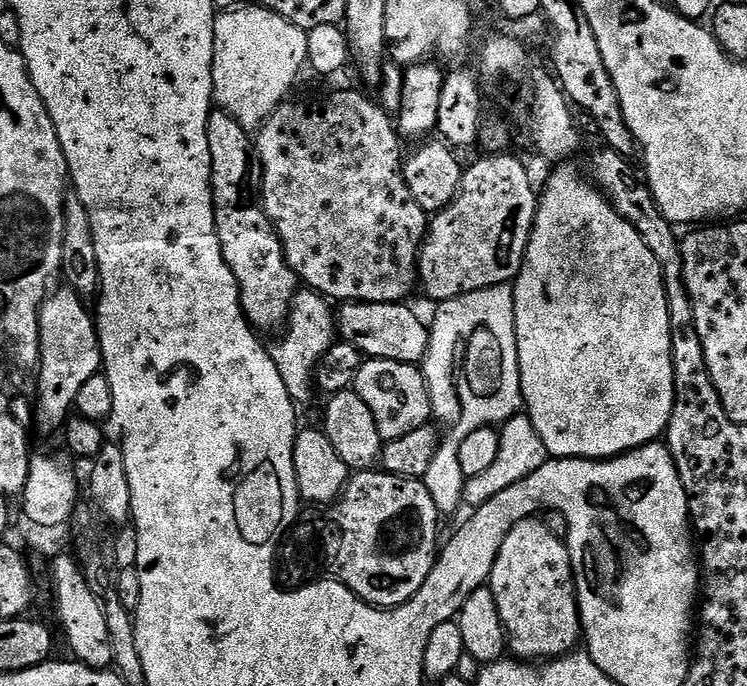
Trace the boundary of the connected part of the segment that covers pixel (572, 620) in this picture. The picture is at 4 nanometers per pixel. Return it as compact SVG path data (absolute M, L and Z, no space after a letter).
M539 519L519 520L510 530L510 534L506 534L502 550L498 550L494 570L488 575L486 587L492 591L500 620L504 624L506 644L513 657L524 662L543 662L566 656L581 643L576 579L572 576L572 559L567 543L550 534L550 530Z

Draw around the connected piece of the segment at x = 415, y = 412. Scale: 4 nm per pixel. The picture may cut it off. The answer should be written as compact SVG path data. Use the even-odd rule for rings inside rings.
M365 359L357 372L354 391L366 402L378 426L381 441L403 438L410 430L418 430L433 419L428 382L417 365L393 360Z

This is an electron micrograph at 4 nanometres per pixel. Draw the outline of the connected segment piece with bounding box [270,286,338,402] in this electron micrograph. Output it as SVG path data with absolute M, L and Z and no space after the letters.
M301 287L294 294L292 304L288 308L287 327L283 329L284 337L276 345L271 345L274 366L278 366L278 374L293 401L301 402L300 400L311 398L316 368L321 358L338 340L338 316L334 308L332 312L331 306L333 307L329 297L310 287Z

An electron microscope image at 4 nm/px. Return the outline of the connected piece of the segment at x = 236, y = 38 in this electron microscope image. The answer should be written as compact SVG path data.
M245 6L224 10L216 17L214 26L214 62L212 63L212 98L215 107L236 119L243 128L259 130L268 121L273 110L285 103L288 87L296 80L296 75L308 63L308 33L294 26L282 14L271 12L269 8Z

